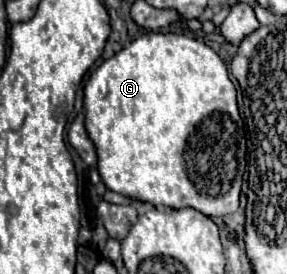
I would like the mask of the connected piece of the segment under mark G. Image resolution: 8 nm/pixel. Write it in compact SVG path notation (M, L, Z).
M144 33L138 39L134 39L126 49L104 61L88 79L86 83L86 133L90 141L96 147L96 169L104 181L104 185L120 195L126 195L128 199L150 203L150 205L164 205L172 209L184 209L192 207L206 217L224 217L238 209L240 205L240 193L242 193L242 181L246 171L246 135L244 135L244 123L238 113L236 103L236 87L228 77L226 63L204 43L190 39L186 35L172 35L172 33Z

